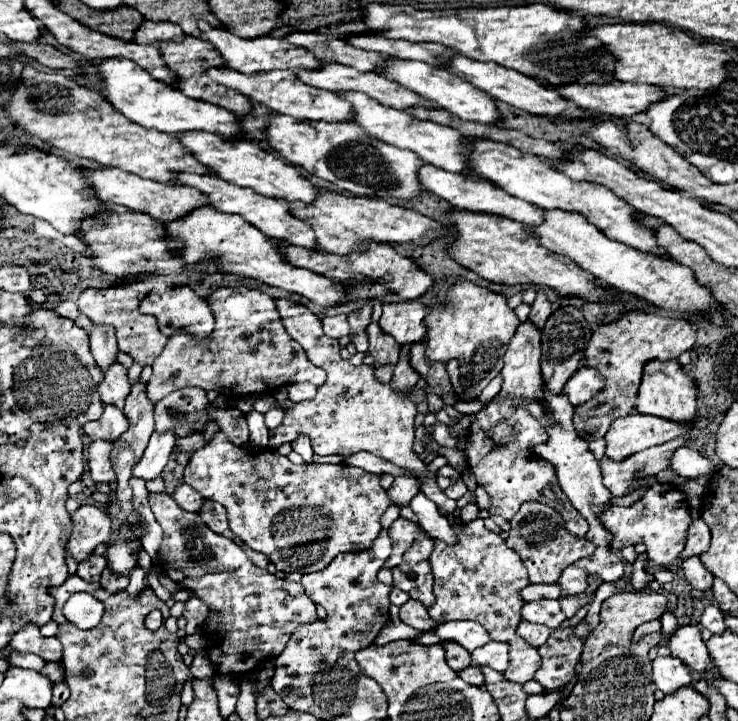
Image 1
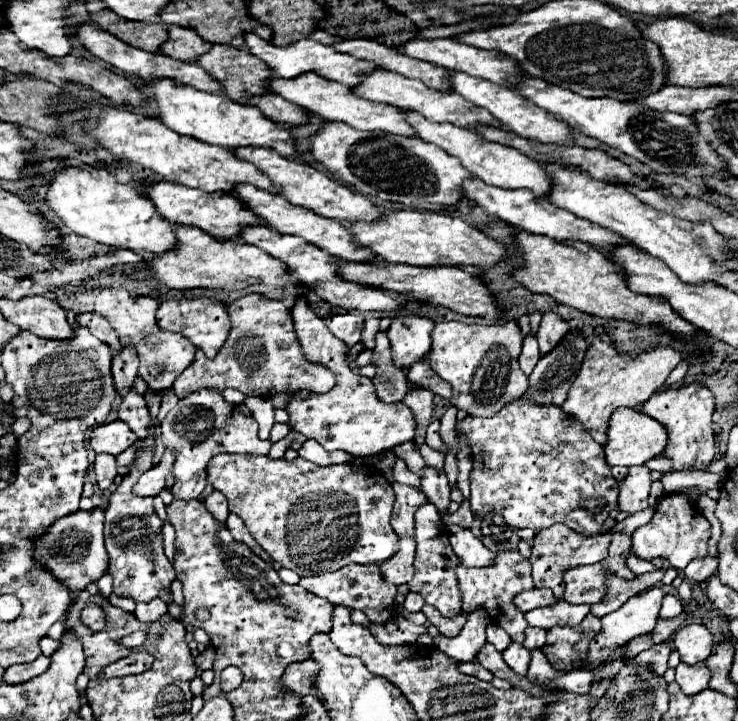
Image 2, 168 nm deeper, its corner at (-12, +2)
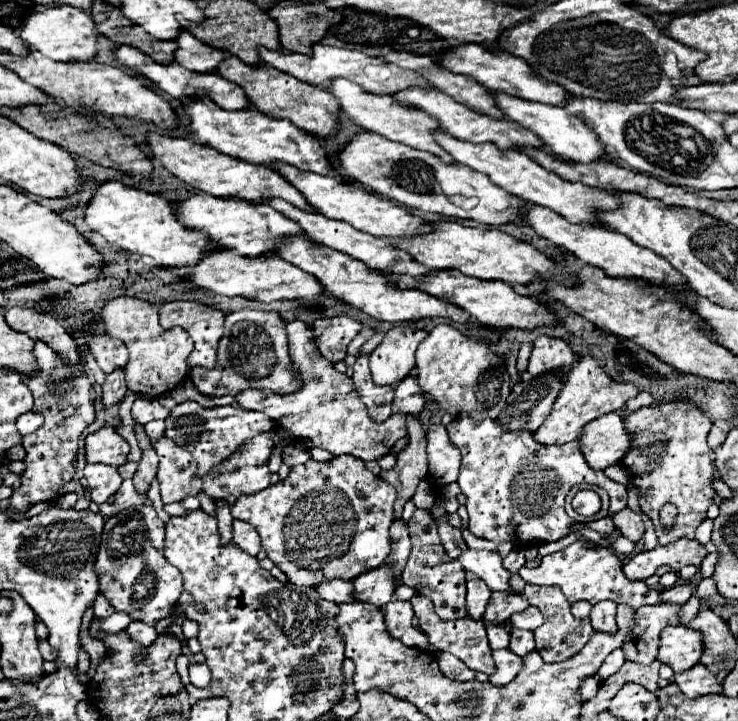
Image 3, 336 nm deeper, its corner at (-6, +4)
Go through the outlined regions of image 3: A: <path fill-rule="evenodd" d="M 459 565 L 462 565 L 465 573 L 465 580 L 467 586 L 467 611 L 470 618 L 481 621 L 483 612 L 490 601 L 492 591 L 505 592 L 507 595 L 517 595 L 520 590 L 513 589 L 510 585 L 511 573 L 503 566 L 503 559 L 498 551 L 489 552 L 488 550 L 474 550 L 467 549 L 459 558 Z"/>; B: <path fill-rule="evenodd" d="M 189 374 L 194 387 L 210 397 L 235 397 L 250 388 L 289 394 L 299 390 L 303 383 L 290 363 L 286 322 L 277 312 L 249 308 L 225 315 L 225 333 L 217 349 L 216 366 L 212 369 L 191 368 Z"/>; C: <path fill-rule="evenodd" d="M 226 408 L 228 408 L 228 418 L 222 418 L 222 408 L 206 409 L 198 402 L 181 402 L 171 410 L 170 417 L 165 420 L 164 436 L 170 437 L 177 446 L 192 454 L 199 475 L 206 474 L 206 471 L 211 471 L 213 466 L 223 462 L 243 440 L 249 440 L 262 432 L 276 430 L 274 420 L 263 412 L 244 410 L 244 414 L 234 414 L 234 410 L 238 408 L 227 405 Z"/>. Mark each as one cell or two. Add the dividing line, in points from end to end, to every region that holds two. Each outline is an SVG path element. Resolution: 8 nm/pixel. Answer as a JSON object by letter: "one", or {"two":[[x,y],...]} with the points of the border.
{"A":{"two":[[466,572],[473,572],[491,591]]},"B":"one","C":"one"}

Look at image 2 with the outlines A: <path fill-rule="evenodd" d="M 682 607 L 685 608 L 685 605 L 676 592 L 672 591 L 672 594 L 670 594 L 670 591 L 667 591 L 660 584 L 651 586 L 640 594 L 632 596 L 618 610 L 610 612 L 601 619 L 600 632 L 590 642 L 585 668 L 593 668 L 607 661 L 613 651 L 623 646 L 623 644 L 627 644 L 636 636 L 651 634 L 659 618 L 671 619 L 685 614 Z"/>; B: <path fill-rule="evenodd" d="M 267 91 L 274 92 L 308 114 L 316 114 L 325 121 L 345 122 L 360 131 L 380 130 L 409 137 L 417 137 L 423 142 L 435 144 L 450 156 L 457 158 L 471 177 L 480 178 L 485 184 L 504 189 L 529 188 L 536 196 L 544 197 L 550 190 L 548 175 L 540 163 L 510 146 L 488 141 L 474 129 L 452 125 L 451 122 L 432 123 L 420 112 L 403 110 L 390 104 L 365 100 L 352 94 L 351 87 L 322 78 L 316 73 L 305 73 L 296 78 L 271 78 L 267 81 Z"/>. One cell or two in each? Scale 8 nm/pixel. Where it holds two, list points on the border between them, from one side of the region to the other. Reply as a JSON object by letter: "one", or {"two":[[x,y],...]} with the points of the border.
{"A":{"two":[[667,591],[662,599],[661,617]]},"B":{"two":[[401,109],[400,114],[413,130],[415,136]]}}

